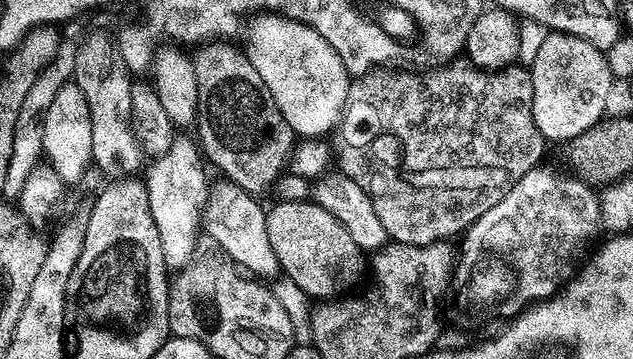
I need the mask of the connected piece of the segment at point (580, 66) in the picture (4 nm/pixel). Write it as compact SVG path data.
M549 31L537 51L536 58L528 65L528 71L532 78L532 118L543 141L565 142L576 138L576 134L584 134L584 130L588 130L607 115L606 103L610 100L610 91L616 84L616 77L606 60L606 52L585 39L570 33Z

